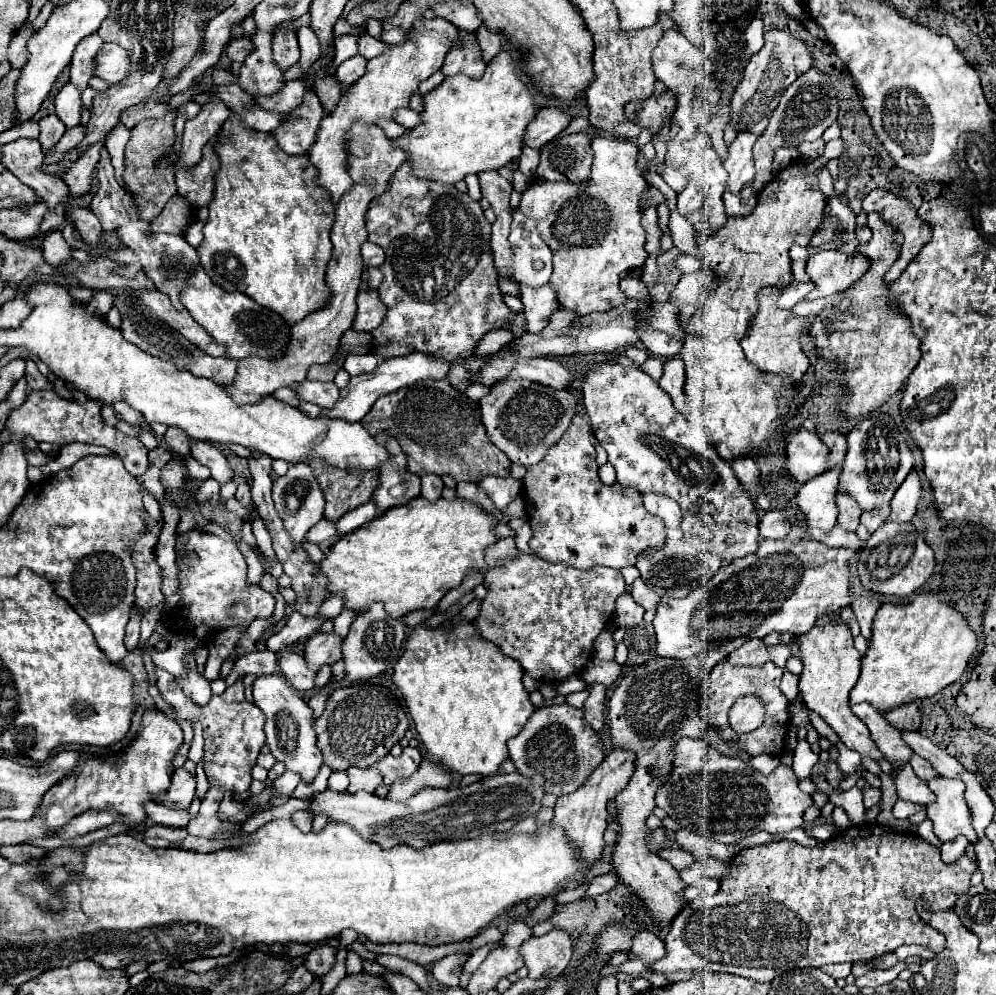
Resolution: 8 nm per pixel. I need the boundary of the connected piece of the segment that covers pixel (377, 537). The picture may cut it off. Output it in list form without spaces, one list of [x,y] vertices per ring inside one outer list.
[[[422,497],[412,499],[406,505],[392,507],[384,511],[378,519],[370,521],[368,525],[362,525],[360,529],[342,535],[326,553],[326,557],[318,563],[320,573],[328,577],[328,593],[336,595],[340,593],[344,597],[344,607],[362,613],[372,603],[384,603],[384,609],[390,617],[404,617],[410,611],[416,609],[432,609],[438,605],[438,601],[454,587],[462,583],[466,573],[470,569],[484,571],[484,549],[498,541],[494,535],[496,521],[484,513],[480,507],[476,507],[470,501],[456,499],[446,501],[438,499],[436,503],[430,503]]]

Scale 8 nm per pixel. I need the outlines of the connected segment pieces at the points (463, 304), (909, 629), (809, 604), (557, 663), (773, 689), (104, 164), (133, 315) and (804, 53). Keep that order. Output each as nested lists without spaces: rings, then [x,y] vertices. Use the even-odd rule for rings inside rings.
[[[408,163],[400,165],[388,183],[388,191],[370,203],[366,213],[368,241],[386,251],[386,263],[380,267],[384,283],[378,291],[388,311],[380,327],[372,331],[376,353],[384,357],[426,353],[446,361],[470,357],[488,331],[506,329],[516,315],[508,309],[498,289],[494,255],[490,251],[490,223],[484,219],[480,203],[470,199],[468,193],[460,193],[454,185],[416,179]]]
[[[930,593],[918,595],[906,605],[886,603],[872,621],[872,639],[862,657],[860,679],[852,689],[850,703],[866,701],[884,715],[898,705],[934,697],[962,677],[976,645],[978,639],[966,619]]]
[[[793,526],[782,541],[762,539],[760,549],[746,559],[738,559],[738,563],[730,563],[720,567],[720,571],[700,589],[692,591],[686,599],[662,597],[654,617],[656,629],[656,653],[658,657],[672,659],[688,659],[696,657],[702,651],[722,651],[730,655],[748,639],[762,639],[770,631],[802,635],[810,631],[814,621],[826,613],[838,613],[846,605],[850,605],[850,569],[848,561],[856,551],[848,548],[832,548],[816,540],[809,540],[807,532]]]
[[[520,551],[516,559],[502,559],[496,567],[484,573],[486,577],[486,599],[478,619],[474,621],[488,641],[502,647],[506,655],[520,661],[524,671],[536,681],[560,681],[572,673],[580,673],[586,665],[594,639],[608,625],[616,609],[616,599],[624,593],[624,577],[620,571],[610,567],[594,567],[594,571],[572,571],[564,563],[546,563],[534,553]]]
[[[772,661],[764,663],[760,669],[752,669],[752,667],[732,667],[730,663],[718,663],[706,677],[702,689],[704,689],[704,703],[700,707],[700,715],[704,719],[704,723],[708,727],[714,727],[720,735],[720,739],[728,741],[728,743],[736,743],[740,751],[748,753],[750,757],[756,755],[780,755],[786,749],[786,735],[788,735],[788,699],[784,697],[784,693],[780,691],[780,681],[782,681],[784,669],[776,667]],[[744,695],[754,695],[764,703],[766,715],[764,715],[764,723],[752,731],[752,733],[742,733],[736,735],[728,723],[728,711],[734,705],[734,701],[738,697]]]
[[[106,147],[100,149],[100,159],[96,163],[96,171],[98,171],[100,189],[94,195],[90,209],[94,211],[94,215],[98,215],[104,231],[108,231],[108,233],[114,231],[140,257],[140,263],[144,267],[144,273],[154,281],[156,289],[162,291],[162,293],[166,293],[172,299],[174,307],[184,309],[182,303],[180,303],[180,291],[186,285],[186,279],[194,273],[194,269],[200,263],[196,249],[192,245],[188,245],[186,239],[180,237],[180,235],[150,233],[148,221],[142,221],[138,217],[138,211],[132,205],[132,197],[126,191],[122,191],[122,187],[114,179],[114,167],[110,163],[110,153],[108,153]]]
[[[114,295],[114,307],[120,311],[120,331],[126,341],[138,345],[142,351],[160,357],[164,361],[172,361],[178,369],[190,371],[194,377],[206,377],[218,385],[230,385],[236,375],[236,361],[234,359],[216,359],[200,351],[194,343],[186,341],[178,331],[168,327],[162,319],[158,319],[150,307],[146,307],[138,297],[134,295]]]
[[[782,29],[768,31],[764,35],[764,47],[756,55],[752,55],[742,81],[738,83],[738,87],[734,91],[732,115],[730,115],[732,127],[738,133],[752,131],[754,135],[762,135],[768,125],[768,117],[776,109],[786,87],[792,85],[802,73],[806,73],[810,69],[810,65],[812,65],[812,59],[810,59],[810,49],[806,47],[806,43],[796,41]]]

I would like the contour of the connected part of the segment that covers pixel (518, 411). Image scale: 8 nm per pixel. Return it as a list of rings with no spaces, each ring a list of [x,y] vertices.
[[[498,381],[492,391],[480,399],[482,409],[482,423],[488,431],[490,441],[504,451],[508,457],[544,457],[546,451],[564,435],[568,429],[574,413],[576,413],[576,399],[566,389],[550,389],[542,387],[532,381]]]

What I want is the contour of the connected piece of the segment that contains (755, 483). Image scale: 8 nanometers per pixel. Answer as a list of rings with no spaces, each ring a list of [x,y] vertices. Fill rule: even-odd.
[[[750,455],[738,457],[738,459],[734,459],[732,469],[740,477],[740,481],[746,487],[748,495],[756,501],[756,493],[760,491],[760,479],[758,479],[758,465],[756,465],[756,461]]]

